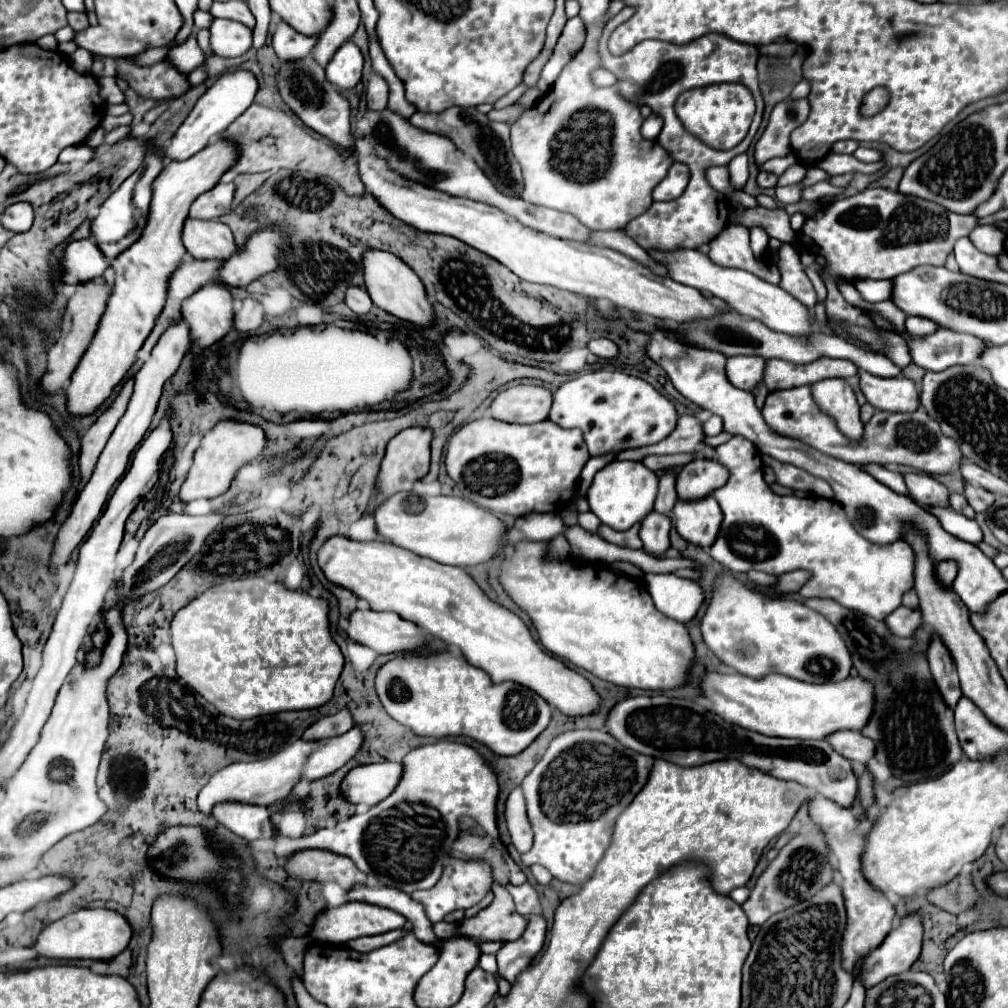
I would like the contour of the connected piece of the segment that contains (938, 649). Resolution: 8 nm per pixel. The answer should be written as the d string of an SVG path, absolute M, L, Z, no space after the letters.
M937 635L931 637L931 647L927 649L927 657L929 657L929 665L931 665L931 675L939 687L945 703L953 709L959 701L959 695L963 695L963 693L959 689L955 661Z

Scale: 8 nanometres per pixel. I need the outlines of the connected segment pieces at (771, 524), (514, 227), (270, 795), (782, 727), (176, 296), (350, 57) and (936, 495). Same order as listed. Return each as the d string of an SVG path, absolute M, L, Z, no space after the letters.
M733 437L715 451L717 461L731 471L729 481L711 493L723 511L721 531L709 547L709 555L715 561L737 575L747 571L783 575L795 569L809 569L813 577L801 587L801 597L833 599L847 609L861 611L879 621L901 605L903 593L913 587L915 567L915 553L905 541L887 545L869 543L851 527L851 521L837 501L815 495L797 497L773 493L763 481L759 451L743 437Z
M365 155L357 159L359 175L367 191L395 215L399 221L423 231L423 233L439 233L451 235L485 255L491 255L495 261L503 263L517 277L531 281L553 285L557 289L565 289L583 297L591 297L595 301L615 305L619 309L627 309L639 315L647 315L653 319L673 319L673 323L689 323L691 319L709 319L715 311L733 311L719 297L703 297L697 289L675 283L669 277L663 277L649 267L637 263L635 259L613 251L609 247L597 247L579 241L557 239L547 233L529 229L515 219L507 219L501 209L479 203L473 199L459 199L447 195L443 191L435 191L433 187L421 187L421 183L411 183L411 179L403 179L395 175L379 159L377 155Z
M351 727L351 731L339 735L339 737L331 737L331 739L317 739L317 741L305 741L305 739L297 739L295 743L287 745L285 749L281 749L279 753L261 759L261 761L251 761L251 763L231 763L227 767L223 767L221 771L217 771L209 783L201 789L199 793L199 809L209 815L213 805L219 801L243 801L243 803L255 803L255 805L271 805L273 801L283 799L285 795L289 795L289 791L305 777L307 771L307 781L315 781L321 779L325 775L335 773L337 769L341 769L347 761L351 761L359 749L363 747L365 735L361 731L361 727Z
M707 671L701 677L699 689L703 697L711 701L711 711L723 721L769 737L825 739L841 729L861 731L871 717L875 703L873 685L861 677L813 685L785 675L765 675L751 679L739 673Z
M191 259L187 263L181 263L181 267L173 273L171 283L169 283L169 295L167 295L167 303L163 313L159 315L151 335L147 337L143 351L149 351L155 347L157 339L161 337L161 333L177 323L181 319L181 303L191 297L197 289L201 289L205 283L209 283L209 279L213 279L217 275L217 269L223 263L211 263L211 261L201 261L201 259Z
M347 41L339 47L339 51L329 61L327 79L339 89L353 89L361 81L363 71L363 55L353 41Z
M905 473L905 483L909 493L917 503L923 507L945 507L949 489L939 483L935 477L925 475L925 473Z

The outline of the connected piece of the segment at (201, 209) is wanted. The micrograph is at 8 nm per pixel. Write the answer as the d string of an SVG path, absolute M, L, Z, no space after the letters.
M219 181L213 189L195 199L189 215L195 219L217 219L231 209L233 195L235 195L235 183Z

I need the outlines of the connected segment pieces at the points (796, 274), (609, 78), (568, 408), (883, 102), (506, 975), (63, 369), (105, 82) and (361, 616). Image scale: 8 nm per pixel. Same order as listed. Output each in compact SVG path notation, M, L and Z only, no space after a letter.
M781 243L777 267L781 271L779 287L783 287L787 293L791 293L805 307L813 309L815 303L817 303L817 295L815 295L815 289L813 289L809 277L805 275L805 269L801 265L799 251L795 249L795 245Z
M599 69L599 71L595 71L593 75L595 75L595 77L593 77L593 79L595 79L593 83L595 83L597 87L611 87L611 85L617 83L615 75L613 75L611 71L607 71L607 69Z
M593 371L593 373L585 373L585 375L579 375L575 379L563 383L553 393L553 405L549 411L549 419L565 429L581 429L583 441L589 449L589 455L597 457L597 455L617 453L623 449L659 443L675 429L677 411L667 397L659 395L647 381L643 381L639 377L631 377L631 375L625 375L619 371Z
M877 87L873 91L869 91L869 95L863 97L863 103L861 103L861 115L863 117L873 117L877 115L879 111L883 111L889 103L889 95L887 95L887 89L883 87Z
M533 915L529 919L527 931L515 939L507 941L499 949L497 957L498 972L511 985L521 971L525 971L533 957L543 949L545 943L545 919L541 915Z
M99 279L99 281L85 281L85 283L79 283L75 285L75 293L73 297L69 299L67 303L67 309L65 309L65 315L63 315L63 327L61 327L61 337L57 339L57 343L47 351L47 371L41 379L41 391L51 395L51 393L59 393L67 383L69 383L69 377L71 373L75 371L81 355L85 353L85 349L89 347L95 331L97 331L97 325L101 321L101 315L105 311L105 305L107 305L107 299L111 295L111 283L107 279Z
M113 77L99 79L99 87L101 87L101 95L103 95L103 99L107 103L123 103L125 101L123 91L117 87L117 83L115 83Z
M357 609L351 613L345 631L349 639L373 649L379 655L413 653L427 643L415 623L401 619L391 611Z

